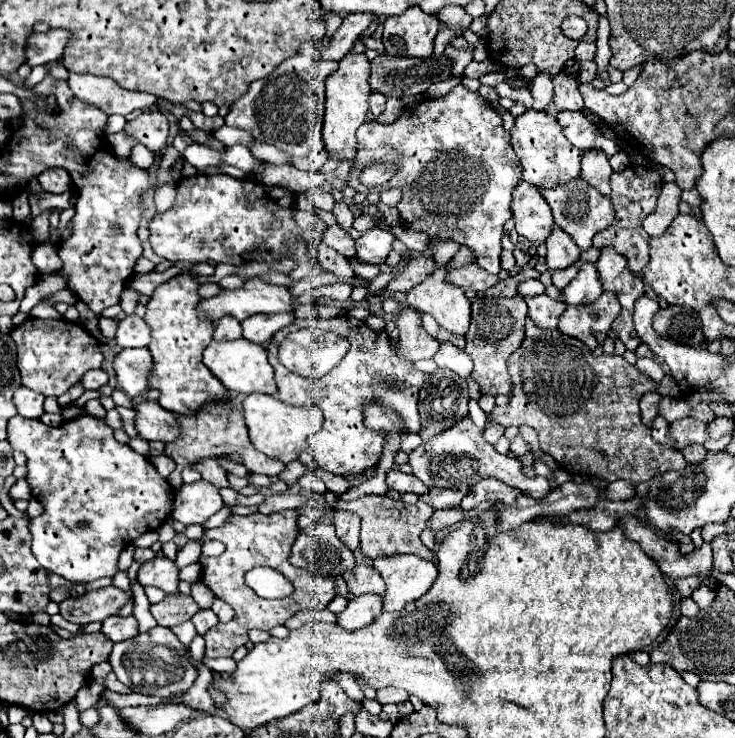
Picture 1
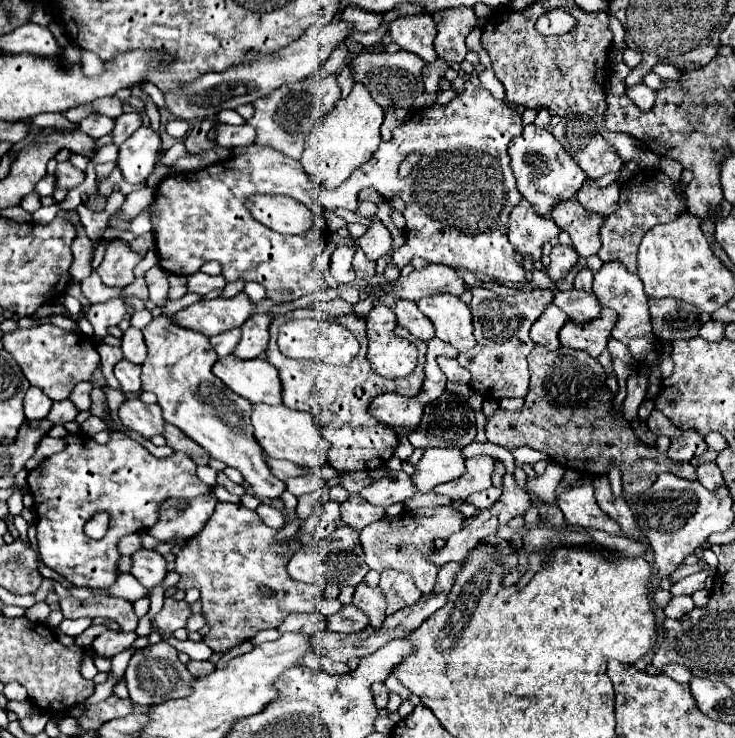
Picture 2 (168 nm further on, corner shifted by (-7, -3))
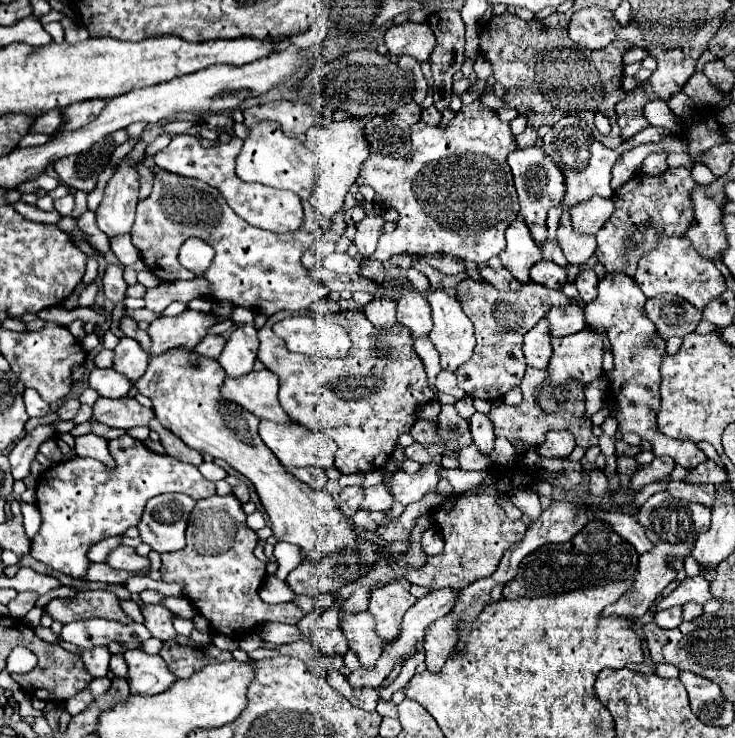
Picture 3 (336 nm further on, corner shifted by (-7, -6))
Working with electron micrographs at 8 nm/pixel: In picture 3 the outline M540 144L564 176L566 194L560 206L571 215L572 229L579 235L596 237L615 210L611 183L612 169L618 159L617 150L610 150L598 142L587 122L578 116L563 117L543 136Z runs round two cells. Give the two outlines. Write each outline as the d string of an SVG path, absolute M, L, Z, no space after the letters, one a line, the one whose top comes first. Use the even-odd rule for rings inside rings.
M565 116L551 127L551 130L540 141L543 151L551 156L554 163L564 176L566 194L563 196L561 208L565 211L586 203L592 196L612 199L614 188L612 183L612 169L618 159L617 150L610 150L592 134L591 128L583 118Z
M592 196L588 202L578 204L568 210L571 215L571 227L579 235L596 237L597 232L603 228L614 210L612 199Z

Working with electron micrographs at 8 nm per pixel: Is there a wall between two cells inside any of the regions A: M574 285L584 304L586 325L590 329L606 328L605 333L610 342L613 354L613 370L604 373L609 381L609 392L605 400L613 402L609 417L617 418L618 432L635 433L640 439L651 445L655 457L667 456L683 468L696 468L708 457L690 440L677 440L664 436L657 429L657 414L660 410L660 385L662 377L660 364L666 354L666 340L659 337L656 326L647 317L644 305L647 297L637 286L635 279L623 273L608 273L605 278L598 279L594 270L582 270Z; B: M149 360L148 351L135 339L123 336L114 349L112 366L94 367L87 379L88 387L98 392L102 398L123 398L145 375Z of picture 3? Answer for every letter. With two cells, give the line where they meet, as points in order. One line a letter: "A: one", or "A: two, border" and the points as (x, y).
A: two, border (600, 280), (596, 285), (596, 296), (591, 301), (585, 303)
B: two, border (110, 368), (112, 367), (122, 374), (131, 387)

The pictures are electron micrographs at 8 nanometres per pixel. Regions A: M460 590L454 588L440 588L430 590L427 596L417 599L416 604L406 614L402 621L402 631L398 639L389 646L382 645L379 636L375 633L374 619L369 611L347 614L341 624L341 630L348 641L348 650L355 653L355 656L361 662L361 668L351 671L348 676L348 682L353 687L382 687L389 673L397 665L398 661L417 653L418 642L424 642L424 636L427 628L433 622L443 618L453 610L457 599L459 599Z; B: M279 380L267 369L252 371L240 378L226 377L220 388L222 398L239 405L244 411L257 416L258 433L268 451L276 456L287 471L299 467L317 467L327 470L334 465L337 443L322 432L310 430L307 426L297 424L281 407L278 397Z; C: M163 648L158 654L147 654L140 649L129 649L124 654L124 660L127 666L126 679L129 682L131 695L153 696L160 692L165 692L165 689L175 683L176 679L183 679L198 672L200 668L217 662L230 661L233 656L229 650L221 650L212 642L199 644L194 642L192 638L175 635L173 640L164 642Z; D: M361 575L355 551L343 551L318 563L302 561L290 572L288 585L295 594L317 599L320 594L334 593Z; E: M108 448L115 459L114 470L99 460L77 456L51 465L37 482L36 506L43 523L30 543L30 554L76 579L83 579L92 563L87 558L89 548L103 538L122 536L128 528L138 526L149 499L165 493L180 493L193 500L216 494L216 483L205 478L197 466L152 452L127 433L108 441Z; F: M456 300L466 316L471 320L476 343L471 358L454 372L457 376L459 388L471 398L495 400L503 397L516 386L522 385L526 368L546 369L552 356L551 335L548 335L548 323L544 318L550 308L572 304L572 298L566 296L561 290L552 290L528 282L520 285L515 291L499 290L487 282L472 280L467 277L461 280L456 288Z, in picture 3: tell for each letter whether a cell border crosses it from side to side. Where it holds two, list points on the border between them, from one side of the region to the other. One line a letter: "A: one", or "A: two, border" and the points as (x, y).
A: two, border (384, 646), (373, 667), (370, 669), (361, 668)
B: two, border (291, 421), (288, 423), (276, 423), (263, 419), (259, 422)
C: two, border (158, 653), (168, 670), (176, 678)
D: one
E: one
F: two, border (543, 318), (522, 337), (520, 347), (527, 367)

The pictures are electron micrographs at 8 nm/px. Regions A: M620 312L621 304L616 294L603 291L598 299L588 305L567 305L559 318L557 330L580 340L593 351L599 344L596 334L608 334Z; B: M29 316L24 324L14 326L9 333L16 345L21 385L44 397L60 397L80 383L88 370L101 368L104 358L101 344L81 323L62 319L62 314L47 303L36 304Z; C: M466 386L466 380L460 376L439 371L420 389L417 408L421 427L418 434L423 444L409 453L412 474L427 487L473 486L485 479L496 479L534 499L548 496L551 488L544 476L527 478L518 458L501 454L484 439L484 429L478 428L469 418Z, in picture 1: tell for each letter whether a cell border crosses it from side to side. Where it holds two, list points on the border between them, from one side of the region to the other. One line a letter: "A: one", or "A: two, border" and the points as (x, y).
A: one
B: two, border (30, 317), (56, 317), (61, 319)
C: two, border (468, 416), (461, 417), (450, 427), (422, 442)

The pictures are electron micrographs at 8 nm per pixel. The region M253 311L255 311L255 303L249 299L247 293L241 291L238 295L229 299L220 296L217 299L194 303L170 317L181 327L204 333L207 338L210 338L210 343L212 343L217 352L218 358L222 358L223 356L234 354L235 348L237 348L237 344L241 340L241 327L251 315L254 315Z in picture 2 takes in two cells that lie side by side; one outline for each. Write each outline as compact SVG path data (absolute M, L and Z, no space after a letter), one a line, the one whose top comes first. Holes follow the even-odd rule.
M241 291L229 299L220 296L194 303L170 317L181 327L199 331L211 338L228 329L241 328L254 315L253 311L255 303L249 299L247 293Z
M241 328L228 329L225 333L215 335L210 338L218 358L222 358L226 355L234 354L237 344L241 340L242 331Z

